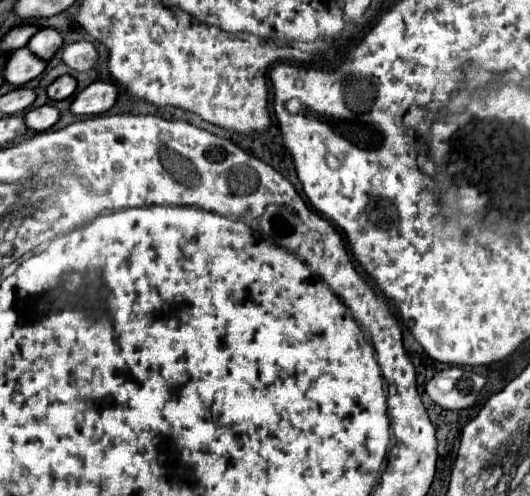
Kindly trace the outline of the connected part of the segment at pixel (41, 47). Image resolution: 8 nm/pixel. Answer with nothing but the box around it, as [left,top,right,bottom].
[28,28,64,60]

